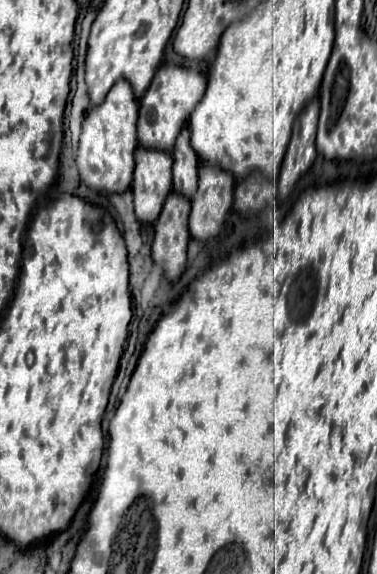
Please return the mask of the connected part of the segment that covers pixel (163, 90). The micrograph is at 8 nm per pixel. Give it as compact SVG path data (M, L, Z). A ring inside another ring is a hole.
M163 64L157 70L149 90L139 102L139 122L137 122L139 146L145 150L153 148L171 154L175 146L175 138L189 124L189 114L195 110L197 102L201 100L201 94L205 94L205 86L207 80L203 78L203 74L195 70L185 70L181 66Z

